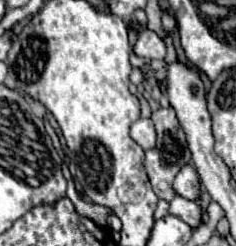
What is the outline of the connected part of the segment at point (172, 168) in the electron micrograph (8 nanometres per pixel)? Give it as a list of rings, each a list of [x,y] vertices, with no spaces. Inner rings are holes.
[[[159,108],[157,112],[153,112],[153,122],[155,122],[155,130],[157,130],[157,146],[145,152],[145,172],[149,176],[149,182],[153,186],[153,192],[161,198],[161,200],[171,200],[175,196],[173,192],[173,180],[177,176],[177,172],[185,166],[191,164],[191,152],[187,148],[185,142],[185,134],[177,122],[175,110],[173,108]]]

